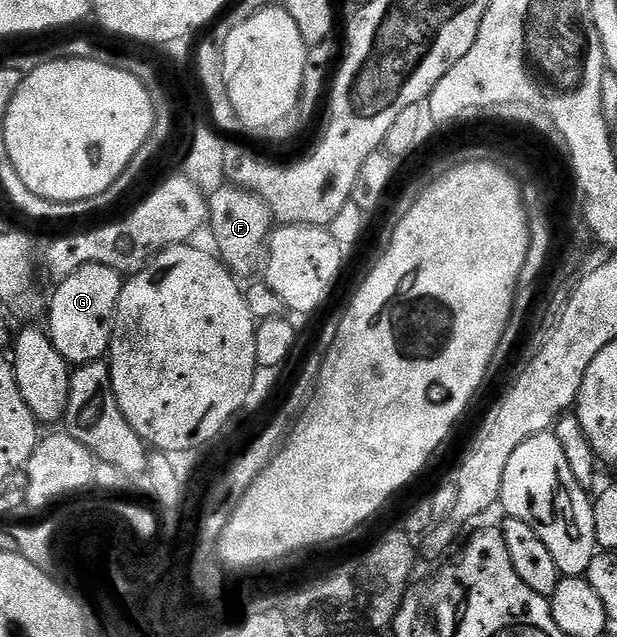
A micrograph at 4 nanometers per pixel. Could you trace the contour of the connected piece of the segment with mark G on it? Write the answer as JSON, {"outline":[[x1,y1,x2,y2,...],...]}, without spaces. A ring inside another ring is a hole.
{"outline":[[85,264,55,287,58,289,54,297,48,300,48,335,67,364,91,364,109,353,110,339,114,333,114,315,123,283,123,273,108,266]]}

